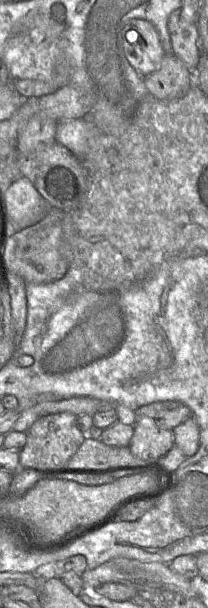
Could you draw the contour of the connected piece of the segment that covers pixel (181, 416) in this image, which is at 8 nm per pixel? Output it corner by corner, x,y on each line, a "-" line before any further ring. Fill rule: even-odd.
157,401
138,408
135,412
135,423
138,418
148,417
162,429
173,430
176,426
192,416
190,408
179,401

